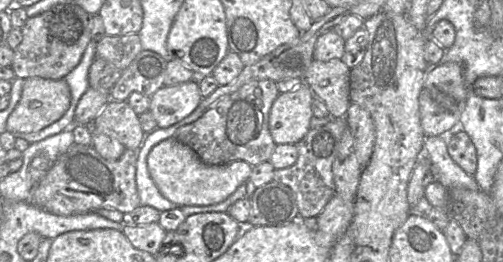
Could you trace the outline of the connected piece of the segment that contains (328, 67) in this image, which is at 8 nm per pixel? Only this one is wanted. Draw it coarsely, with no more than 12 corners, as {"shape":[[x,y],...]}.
{"shape":[[313,59],[304,82],[329,117],[346,116],[350,71],[342,59]]}

